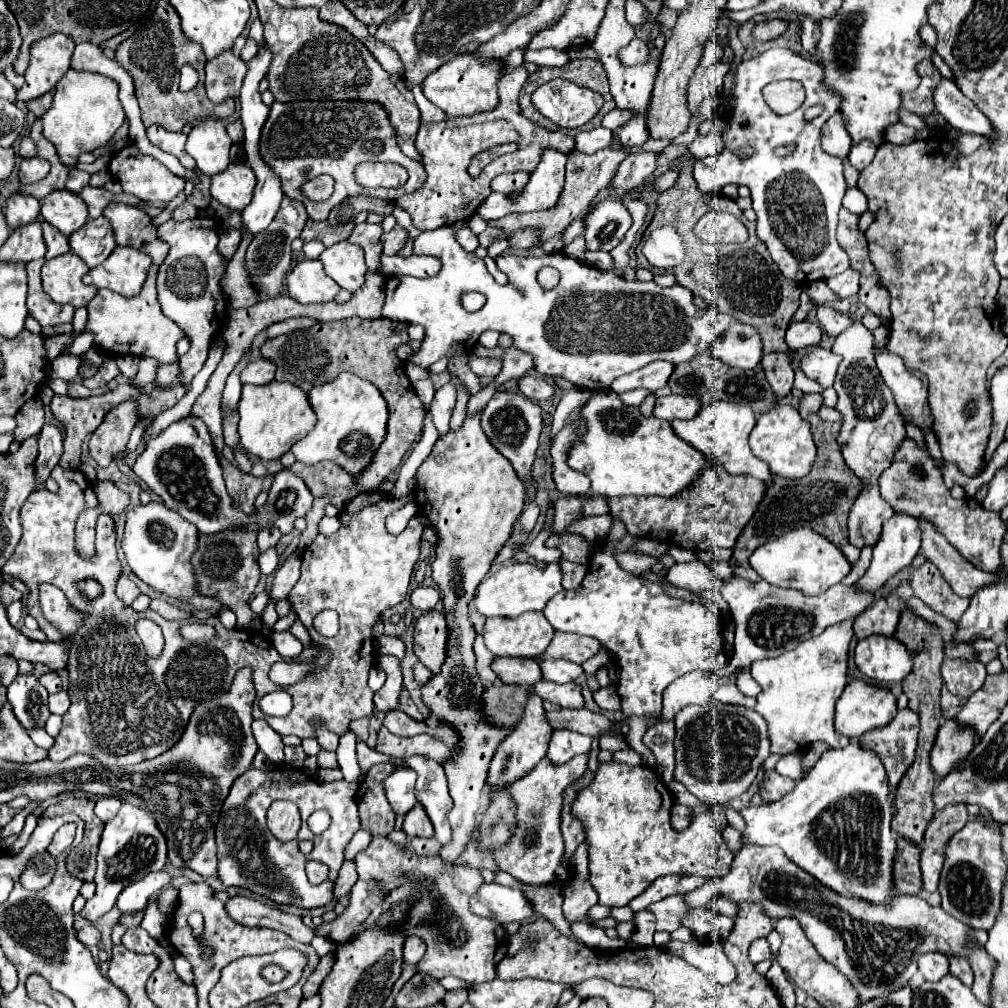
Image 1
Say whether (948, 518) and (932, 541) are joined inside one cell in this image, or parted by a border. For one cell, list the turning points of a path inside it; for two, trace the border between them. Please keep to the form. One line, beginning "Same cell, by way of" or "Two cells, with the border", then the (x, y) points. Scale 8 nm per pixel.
Two cells, with the border (919, 520), (924, 519), (926, 522), (932, 523), (935, 531), (944, 535), (945, 539), (971, 565), (974, 565), (977, 569), (993, 571)

